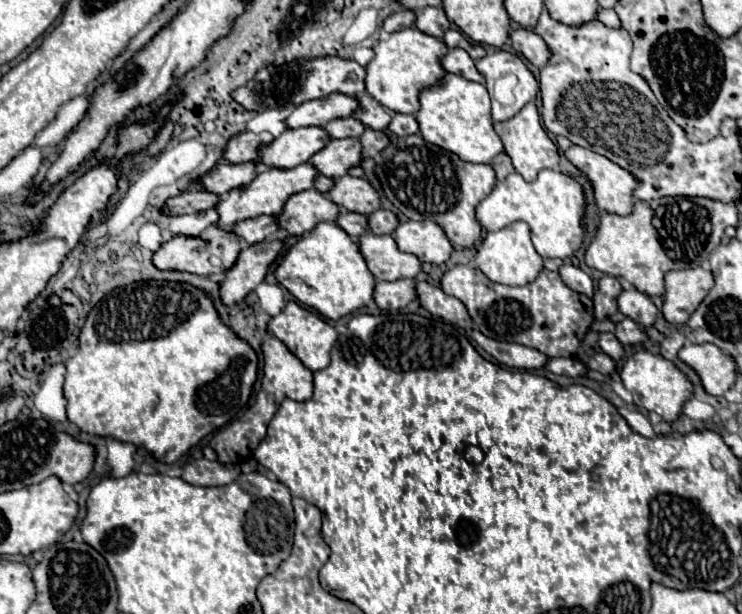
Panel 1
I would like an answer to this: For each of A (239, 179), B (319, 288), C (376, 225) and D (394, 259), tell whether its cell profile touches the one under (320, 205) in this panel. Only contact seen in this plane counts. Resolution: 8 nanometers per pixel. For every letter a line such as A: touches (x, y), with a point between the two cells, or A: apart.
A: apart
B: touches (317, 224)
C: apart
D: apart

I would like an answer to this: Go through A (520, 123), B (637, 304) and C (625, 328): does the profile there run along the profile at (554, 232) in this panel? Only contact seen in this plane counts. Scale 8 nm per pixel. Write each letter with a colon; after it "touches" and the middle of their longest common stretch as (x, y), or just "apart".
A: touches (536, 175)
B: apart
C: apart

